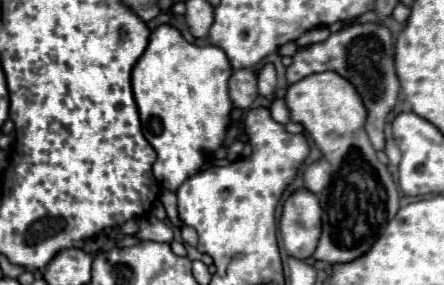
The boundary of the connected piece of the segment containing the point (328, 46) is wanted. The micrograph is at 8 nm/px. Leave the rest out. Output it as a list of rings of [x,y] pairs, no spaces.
[[[364,23],[364,25],[352,25],[344,31],[332,33],[326,41],[298,51],[294,55],[292,65],[286,71],[286,79],[292,85],[312,73],[322,73],[322,71],[336,71],[356,85],[368,109],[366,133],[370,137],[370,143],[376,151],[384,151],[386,115],[394,109],[398,89],[400,89],[398,77],[394,71],[394,41],[390,31],[380,23]]]

